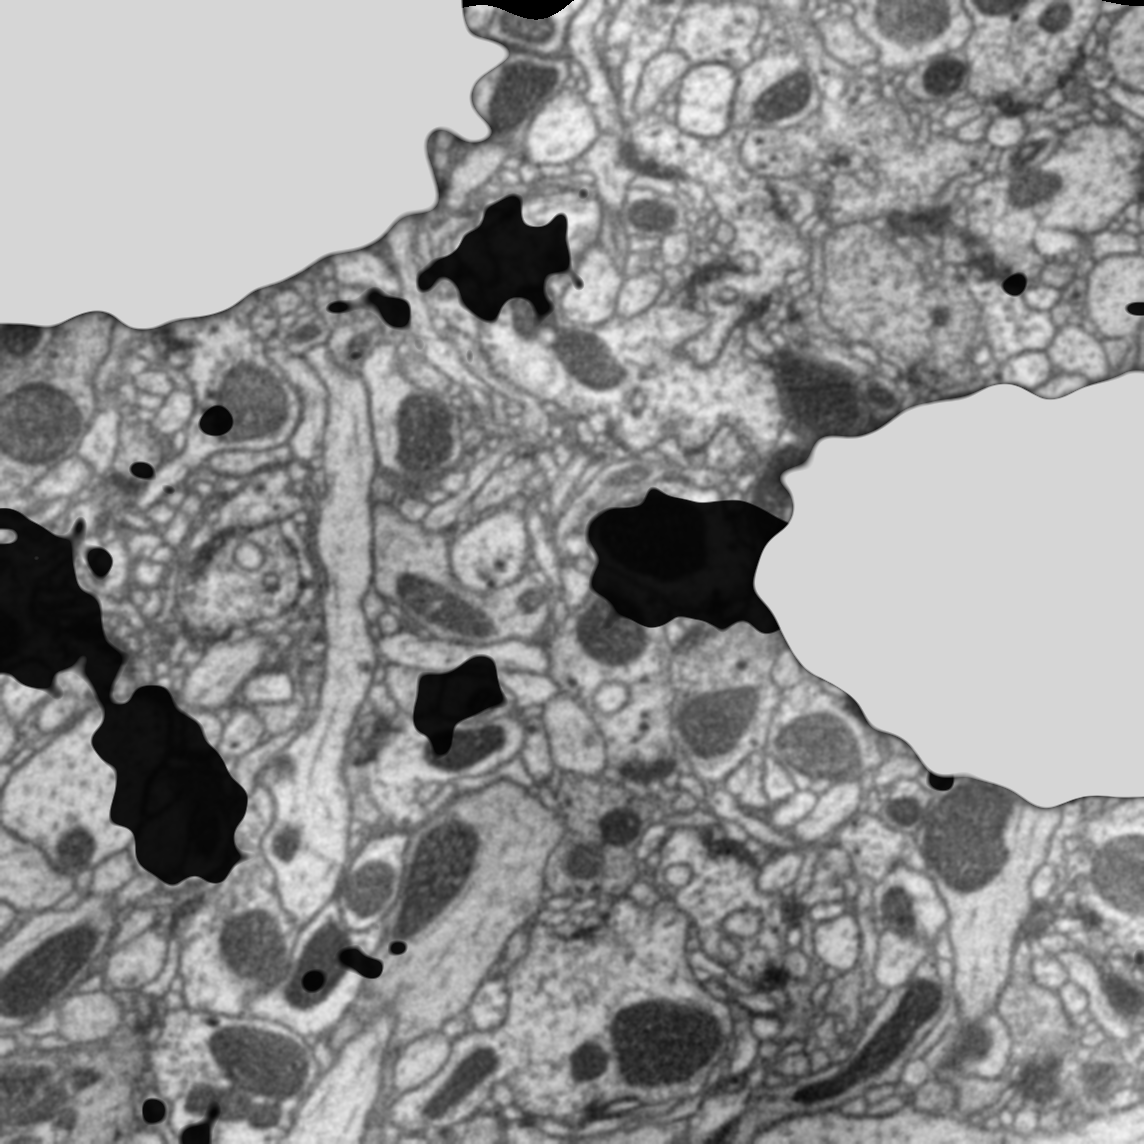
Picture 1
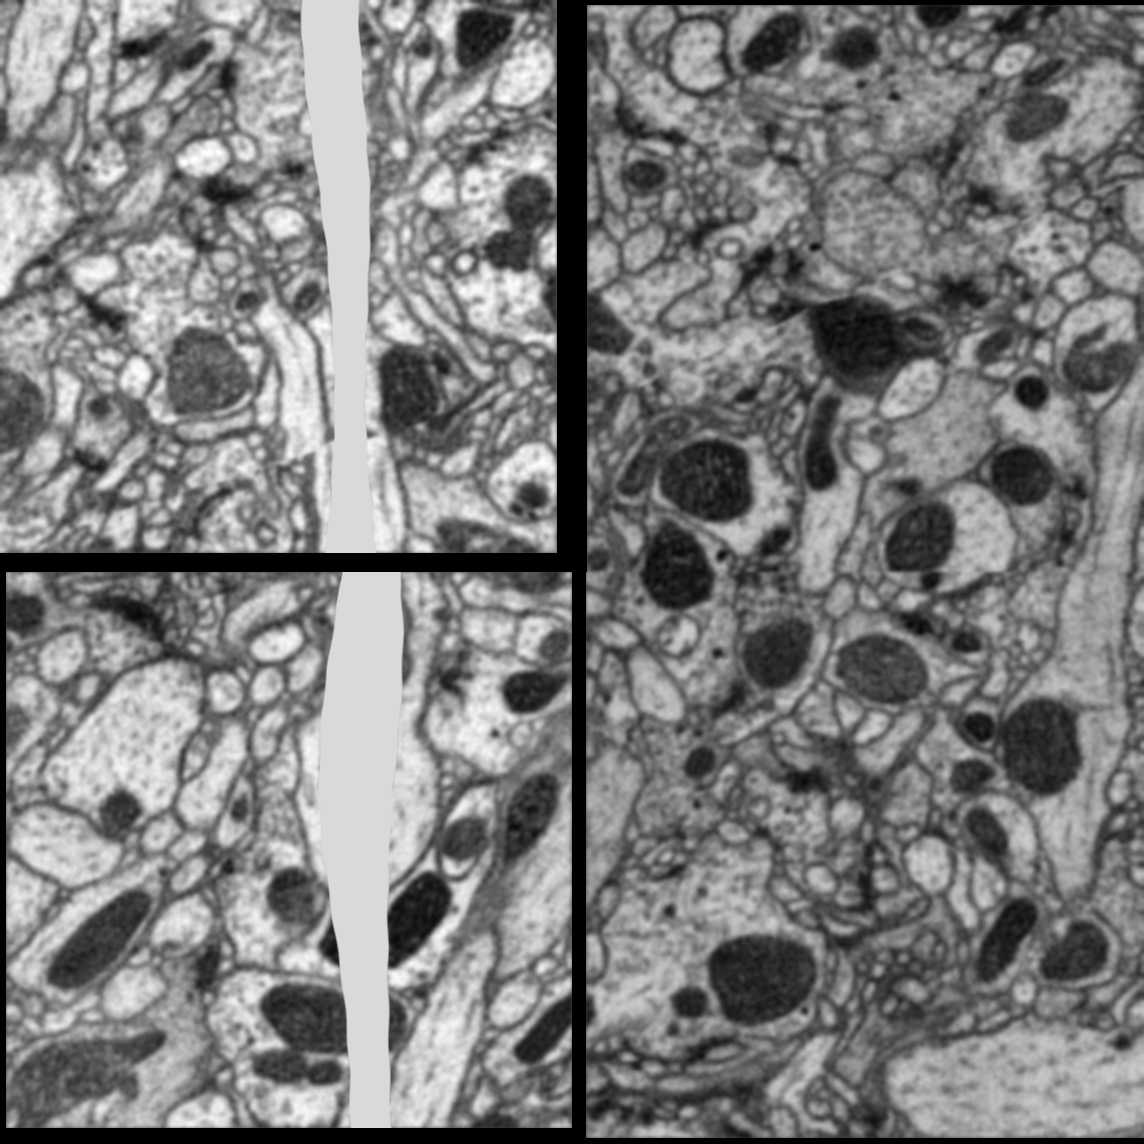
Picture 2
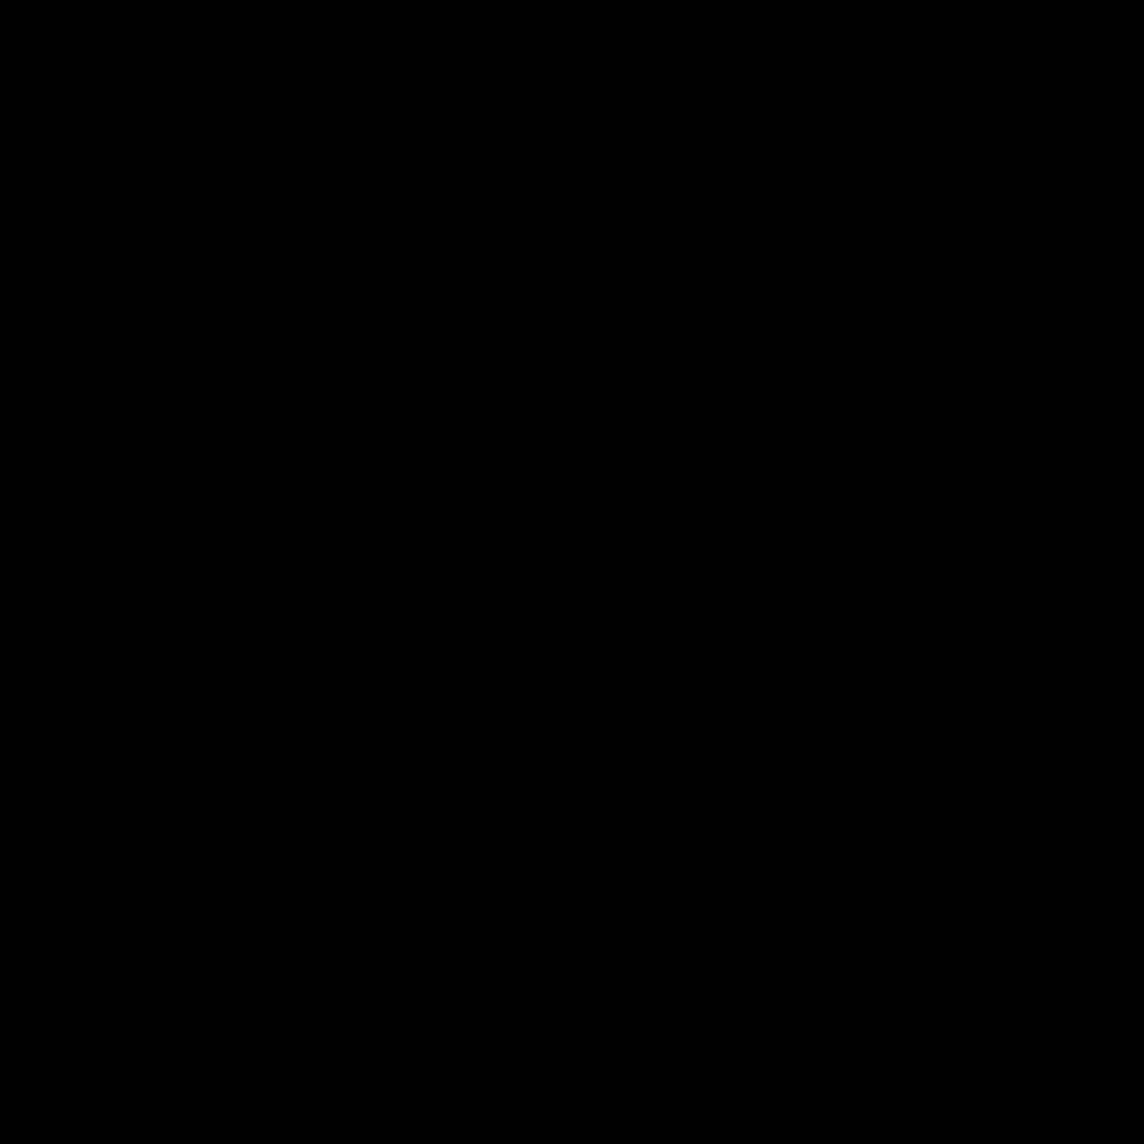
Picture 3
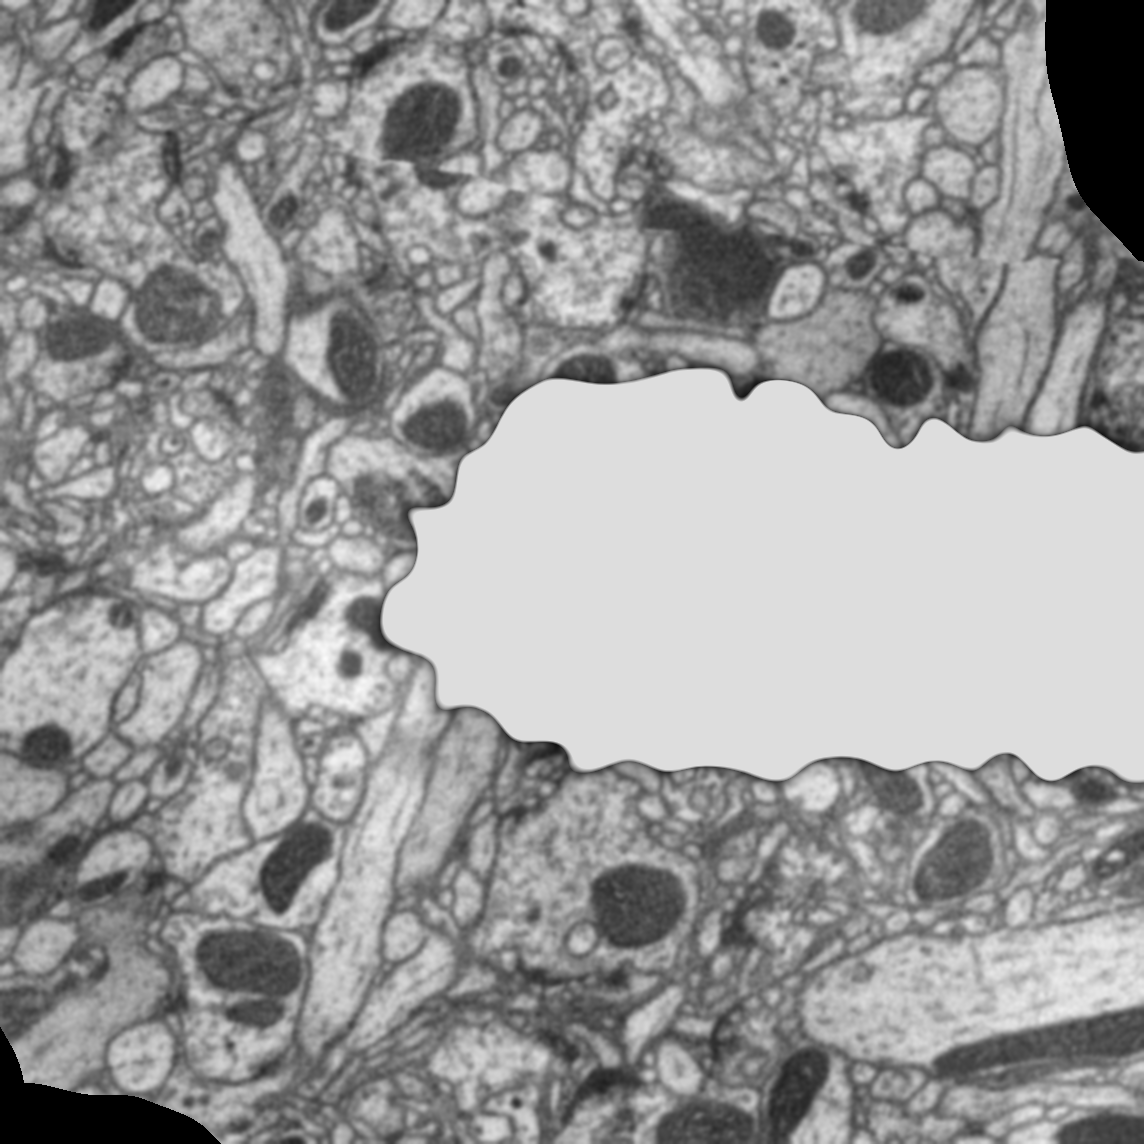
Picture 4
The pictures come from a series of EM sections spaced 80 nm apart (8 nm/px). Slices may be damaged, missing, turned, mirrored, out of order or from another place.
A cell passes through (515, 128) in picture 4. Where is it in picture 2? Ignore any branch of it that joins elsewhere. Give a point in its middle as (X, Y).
(642, 248)

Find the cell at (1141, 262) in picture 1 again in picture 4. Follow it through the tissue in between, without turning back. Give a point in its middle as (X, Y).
(970, 104)

